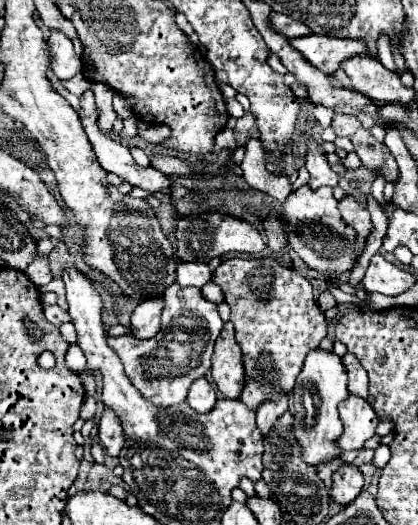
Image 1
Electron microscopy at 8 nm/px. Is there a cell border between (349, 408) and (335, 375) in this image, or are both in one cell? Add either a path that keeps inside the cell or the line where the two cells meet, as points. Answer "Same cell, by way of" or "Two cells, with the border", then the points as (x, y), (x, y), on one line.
Two cells, with the border (340, 452), (337, 440), (342, 436), (343, 423), (339, 416), (338, 405), (342, 401), (344, 401), (344, 399), (347, 399), (349, 397), (349, 394)

